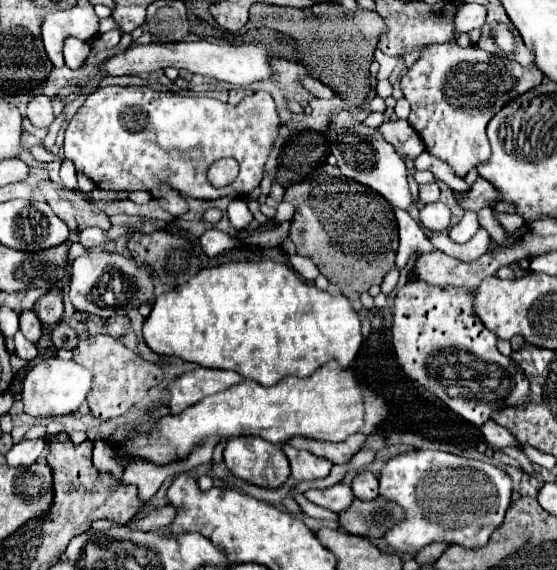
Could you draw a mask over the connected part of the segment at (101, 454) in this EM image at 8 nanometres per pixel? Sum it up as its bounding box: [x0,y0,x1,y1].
[93,436,123,478]

